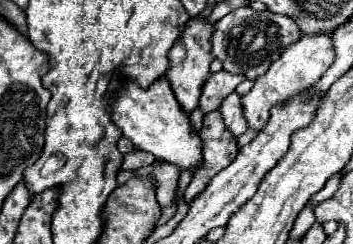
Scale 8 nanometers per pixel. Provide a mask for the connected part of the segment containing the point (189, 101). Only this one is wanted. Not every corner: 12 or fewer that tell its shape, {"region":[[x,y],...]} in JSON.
{"region":[[190,19],[170,51],[166,79],[182,109],[198,107],[210,73],[210,33]]}

